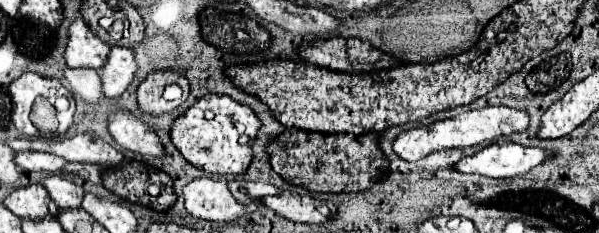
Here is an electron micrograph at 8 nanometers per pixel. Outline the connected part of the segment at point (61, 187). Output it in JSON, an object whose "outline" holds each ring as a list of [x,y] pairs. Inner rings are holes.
{"outline":[[[50,175],[44,181],[44,187],[60,209],[78,209],[82,205],[82,199],[84,199],[82,187],[78,187],[76,183],[68,181],[60,175]]]}

